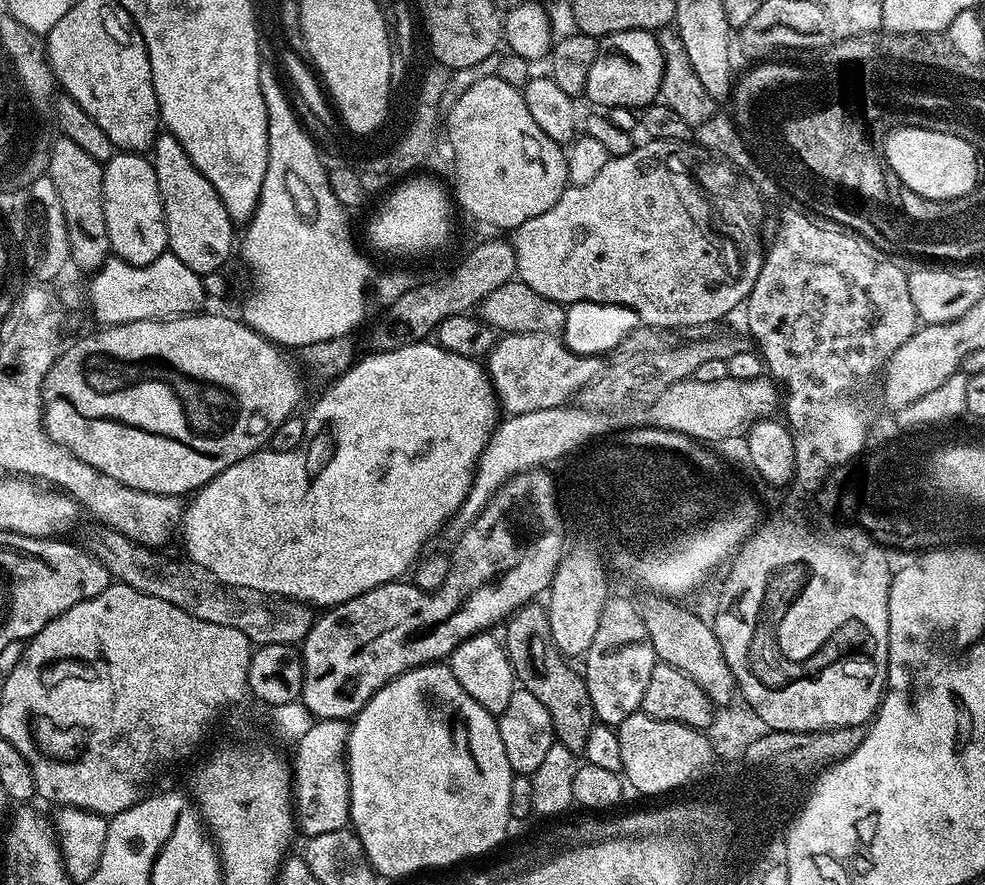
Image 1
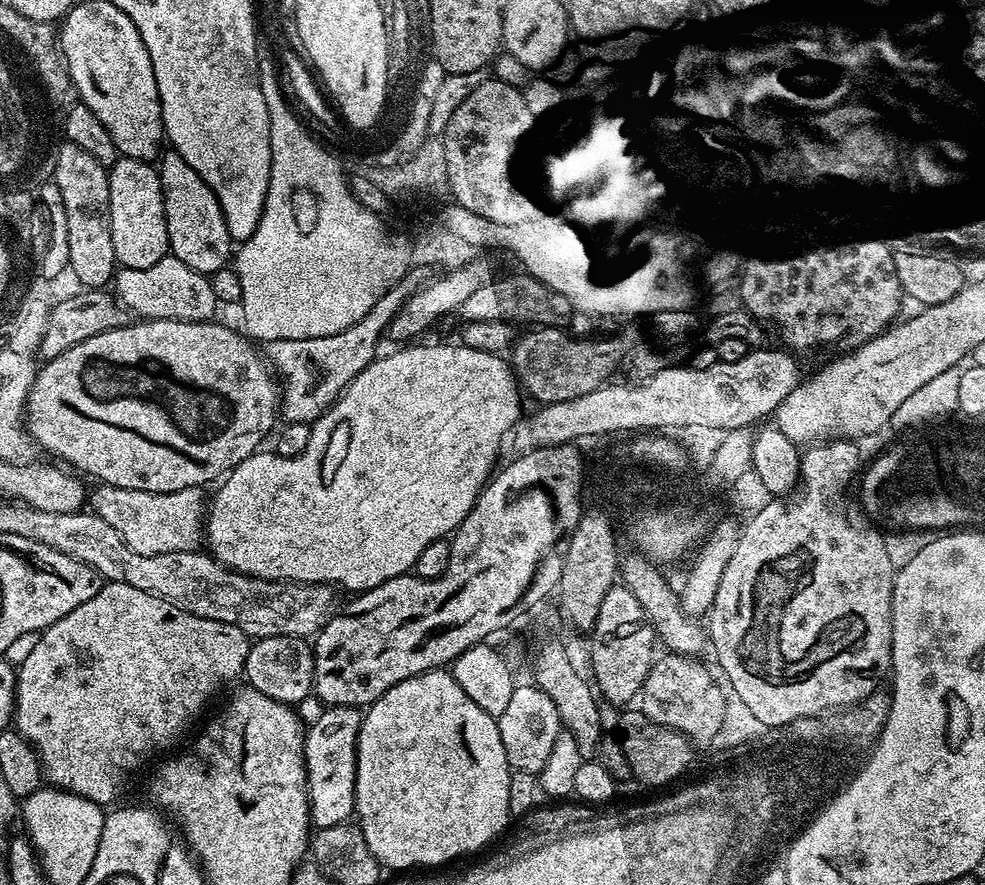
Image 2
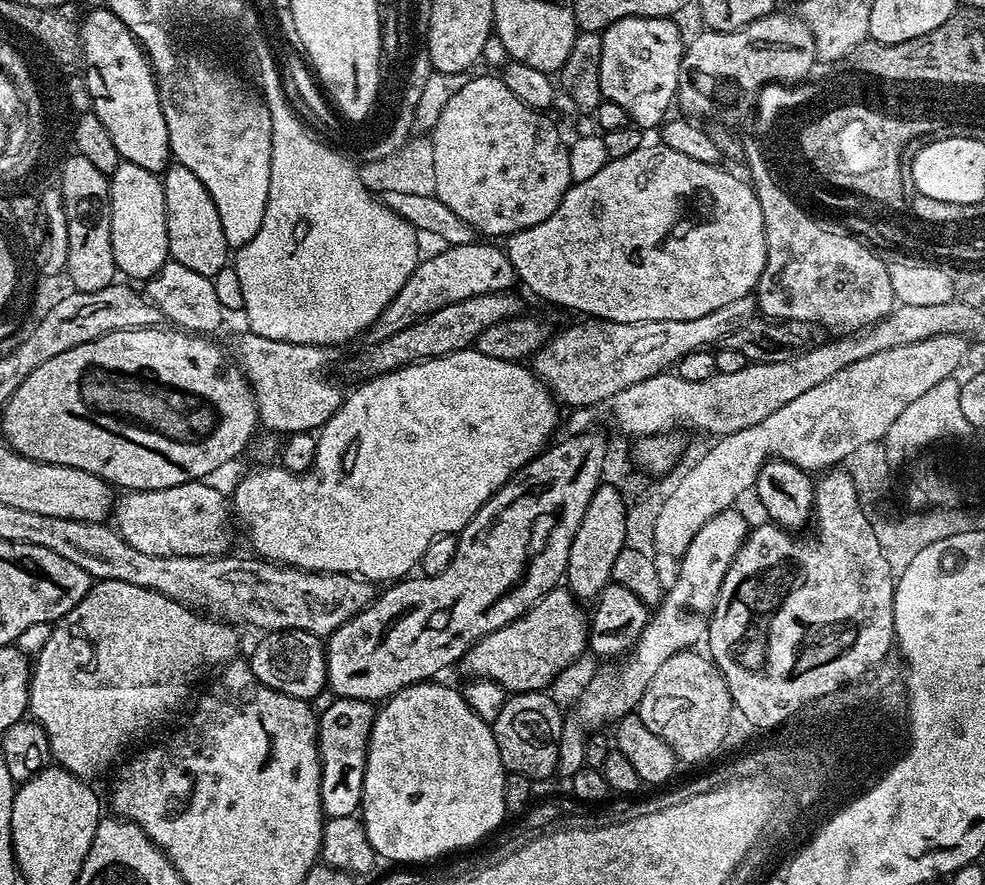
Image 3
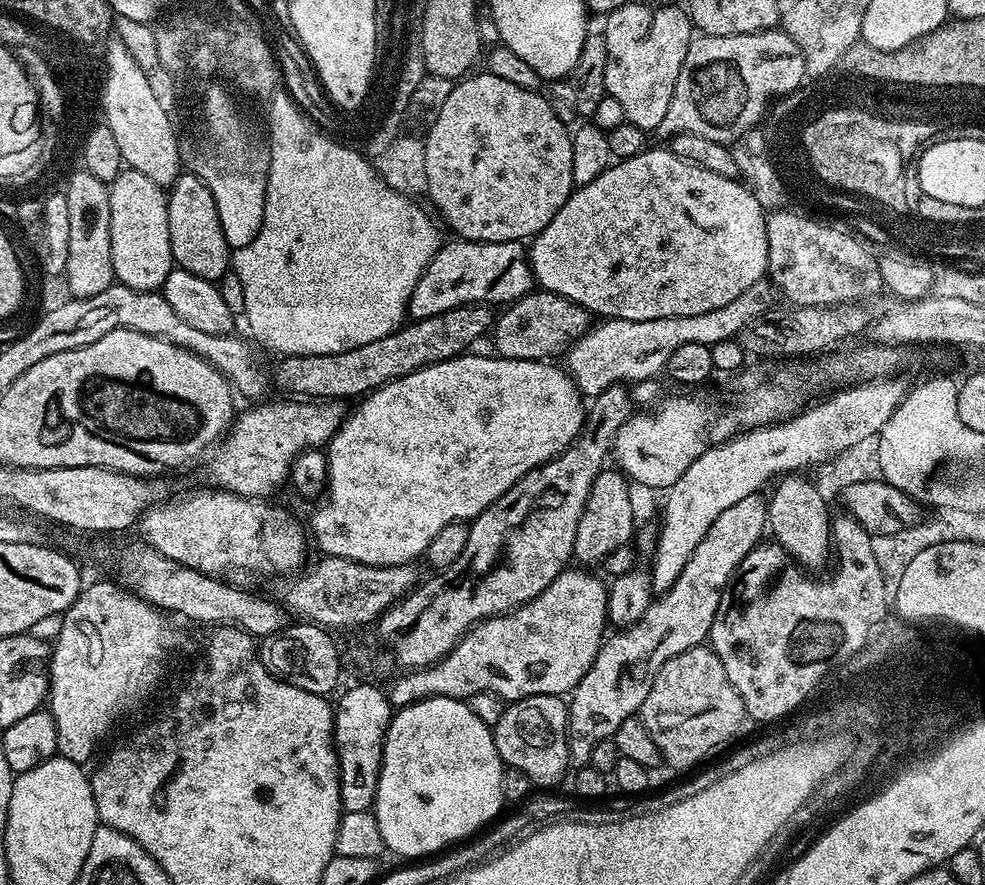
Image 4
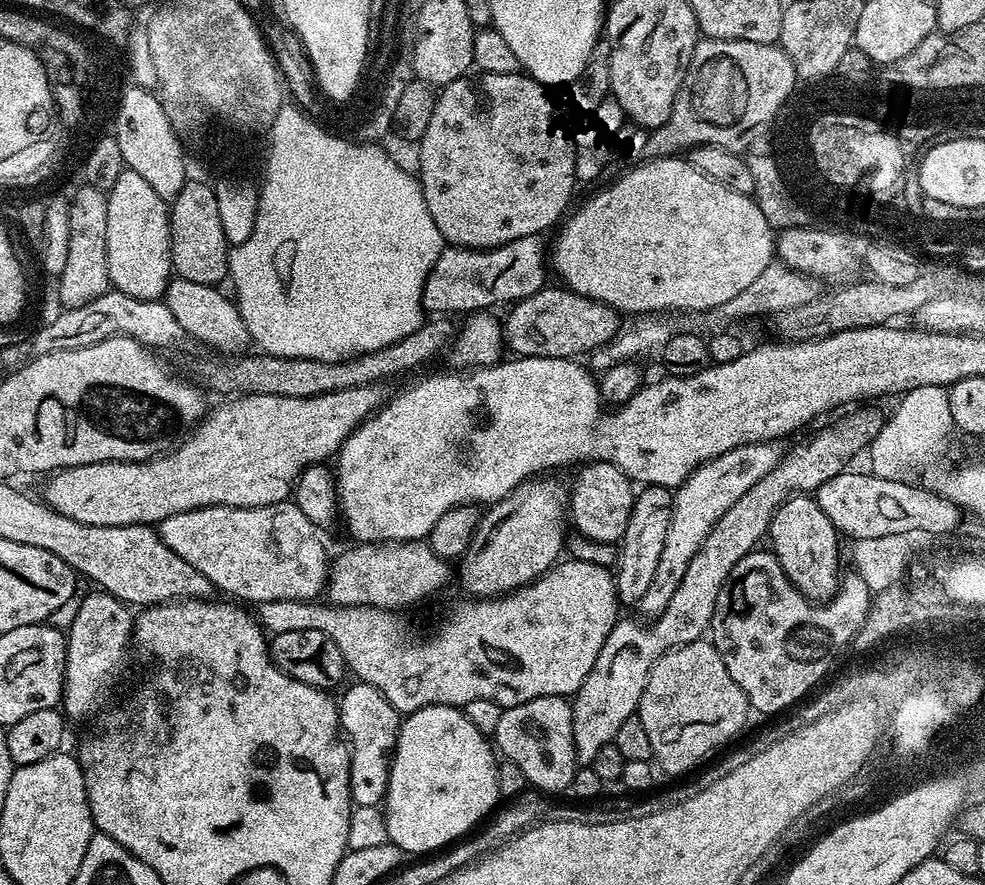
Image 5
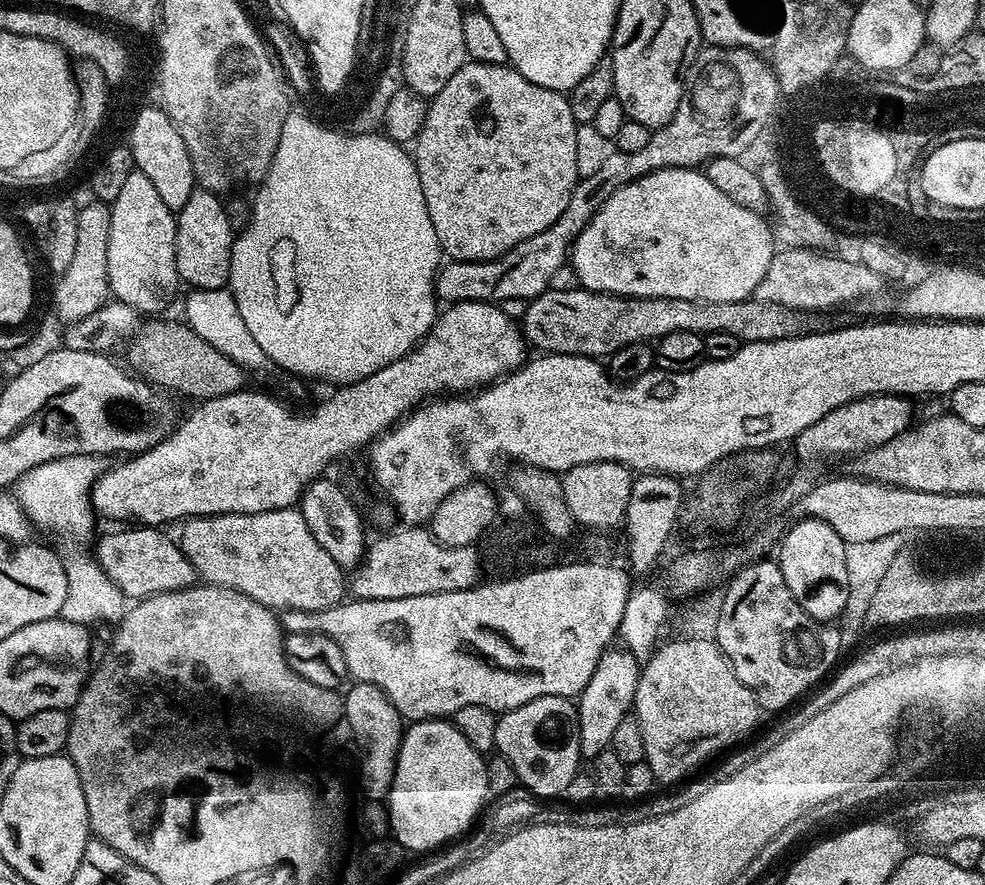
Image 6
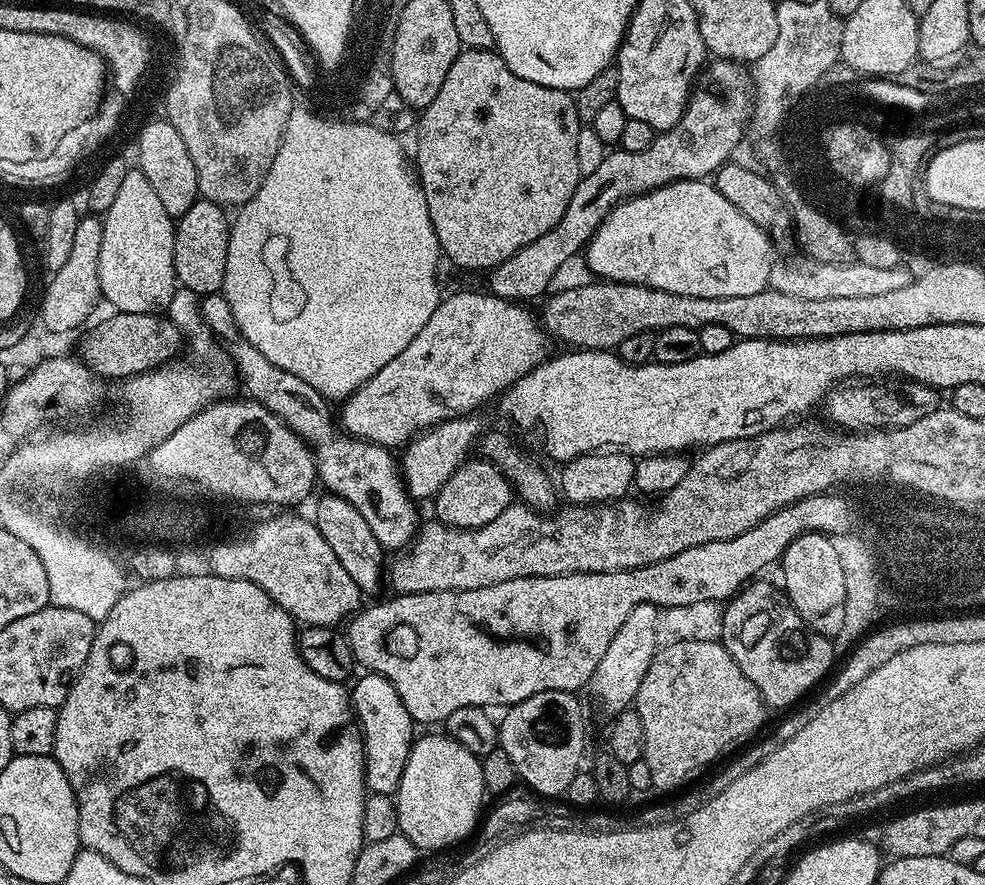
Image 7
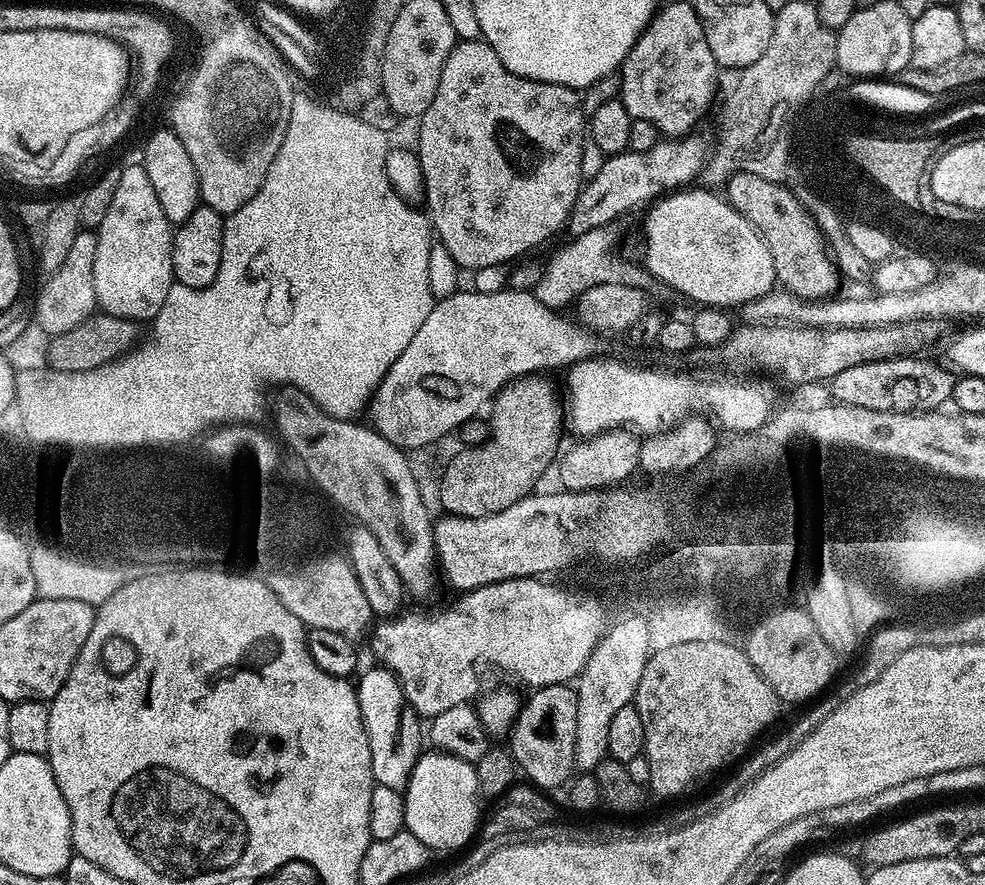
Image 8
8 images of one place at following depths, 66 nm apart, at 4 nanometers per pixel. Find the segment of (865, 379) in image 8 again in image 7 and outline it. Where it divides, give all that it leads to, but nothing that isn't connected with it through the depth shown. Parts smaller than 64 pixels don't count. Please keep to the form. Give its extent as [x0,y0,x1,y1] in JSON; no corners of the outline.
[822,378,941,434]

